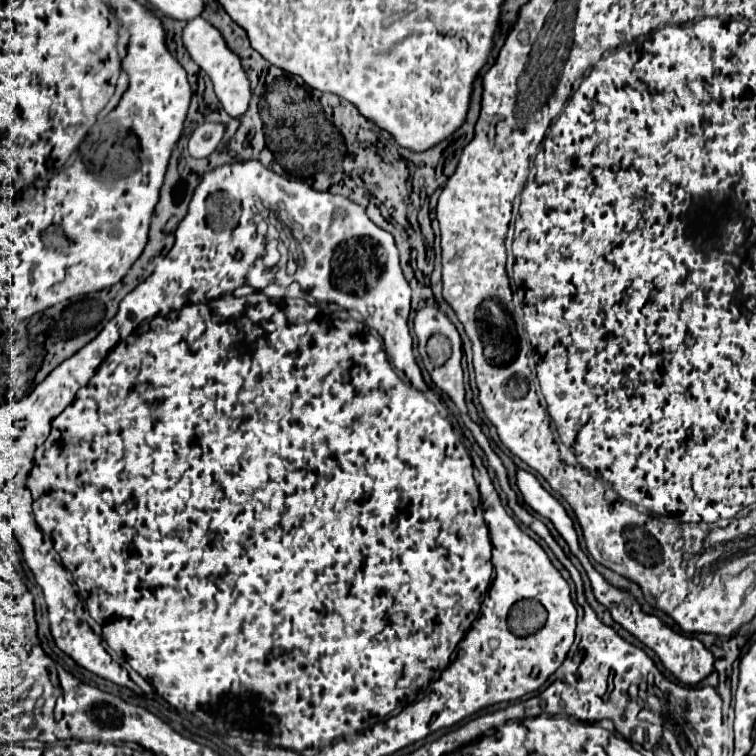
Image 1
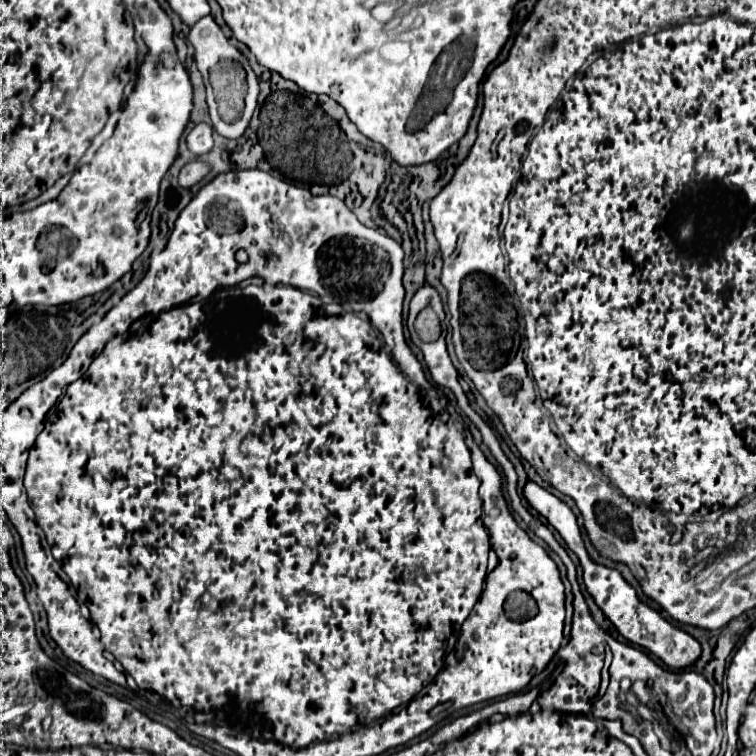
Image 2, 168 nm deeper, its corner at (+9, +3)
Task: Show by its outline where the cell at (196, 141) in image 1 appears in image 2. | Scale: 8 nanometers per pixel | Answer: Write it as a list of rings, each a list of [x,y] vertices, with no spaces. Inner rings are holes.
[[[197,123],[187,135],[187,147],[193,155],[203,155],[213,147],[213,127],[207,123]]]

